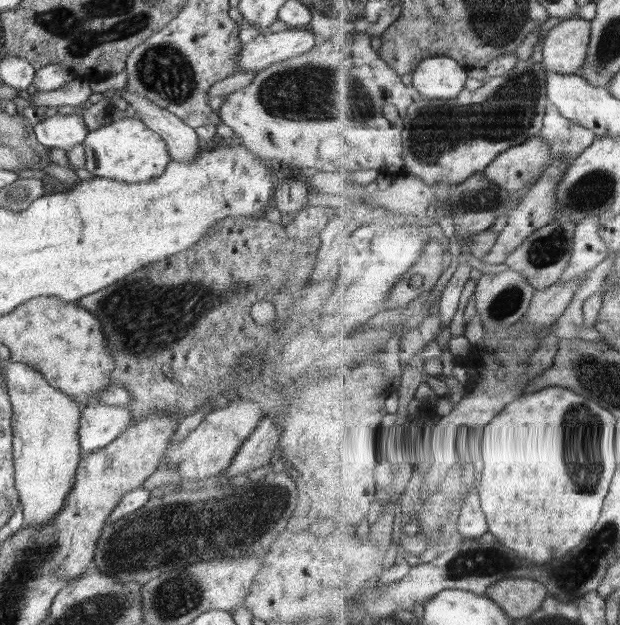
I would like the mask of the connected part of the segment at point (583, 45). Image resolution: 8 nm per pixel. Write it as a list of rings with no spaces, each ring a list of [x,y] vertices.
[[[563,20],[545,37],[543,56],[549,68],[559,73],[581,73],[590,55],[594,21]]]

